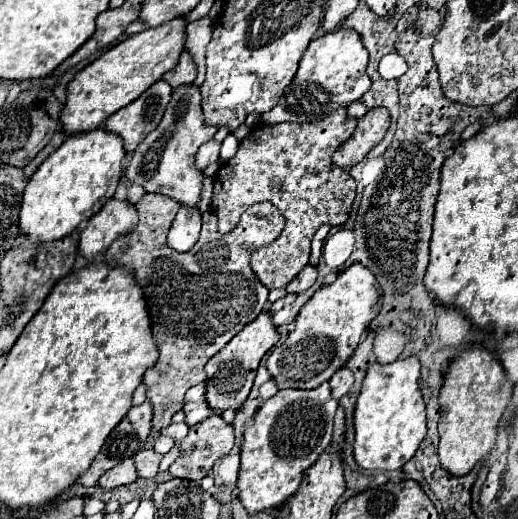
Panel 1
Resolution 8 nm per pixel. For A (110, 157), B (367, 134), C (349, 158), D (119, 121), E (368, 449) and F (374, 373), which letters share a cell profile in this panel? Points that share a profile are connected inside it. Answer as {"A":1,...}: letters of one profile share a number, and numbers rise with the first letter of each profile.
{"A":1,"B":2,"C":2,"D":3,"E":4,"F":4}

